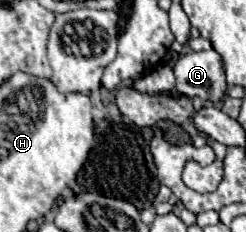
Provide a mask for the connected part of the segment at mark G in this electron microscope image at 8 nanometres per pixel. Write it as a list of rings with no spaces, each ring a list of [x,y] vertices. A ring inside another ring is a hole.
[[[202,50],[180,56],[174,66],[174,76],[178,92],[188,98],[200,96],[218,104],[226,96],[222,58],[216,50]]]

